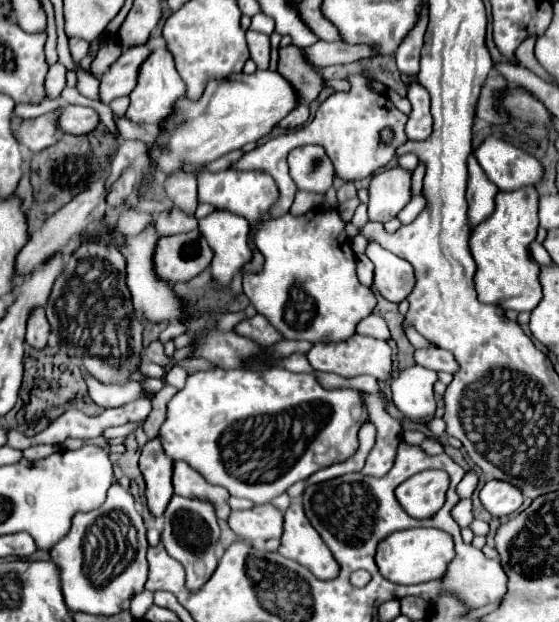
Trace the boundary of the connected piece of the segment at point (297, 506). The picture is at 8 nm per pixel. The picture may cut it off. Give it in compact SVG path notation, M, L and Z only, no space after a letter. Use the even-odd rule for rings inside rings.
M300 497L292 499L292 505L284 513L284 533L278 553L292 561L298 561L310 569L312 575L324 581L336 579L340 573L340 565L304 515Z

